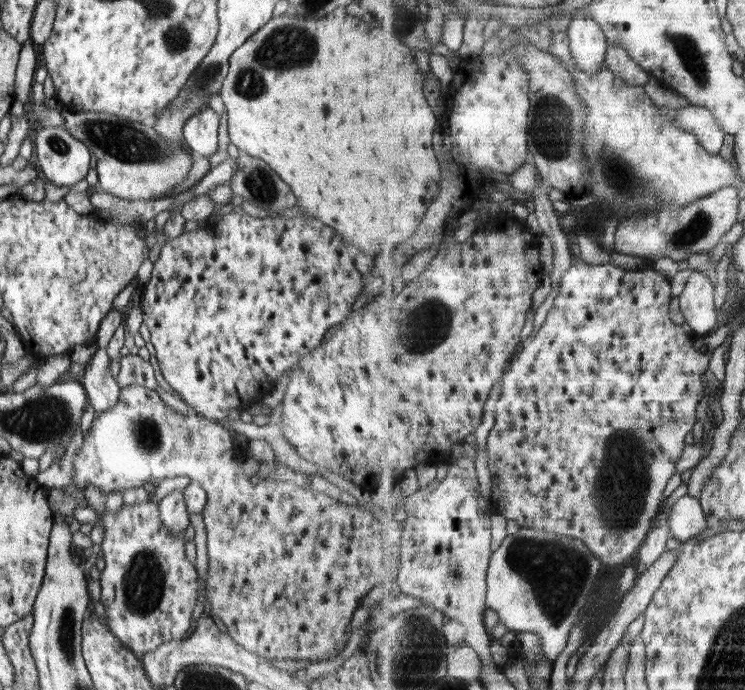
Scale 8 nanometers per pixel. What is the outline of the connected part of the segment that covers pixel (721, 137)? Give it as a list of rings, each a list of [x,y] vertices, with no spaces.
[[[694,104],[682,107],[676,120],[682,128],[696,132],[700,136],[700,142],[712,154],[721,154],[724,150],[729,133],[720,125],[718,118],[710,108]]]

